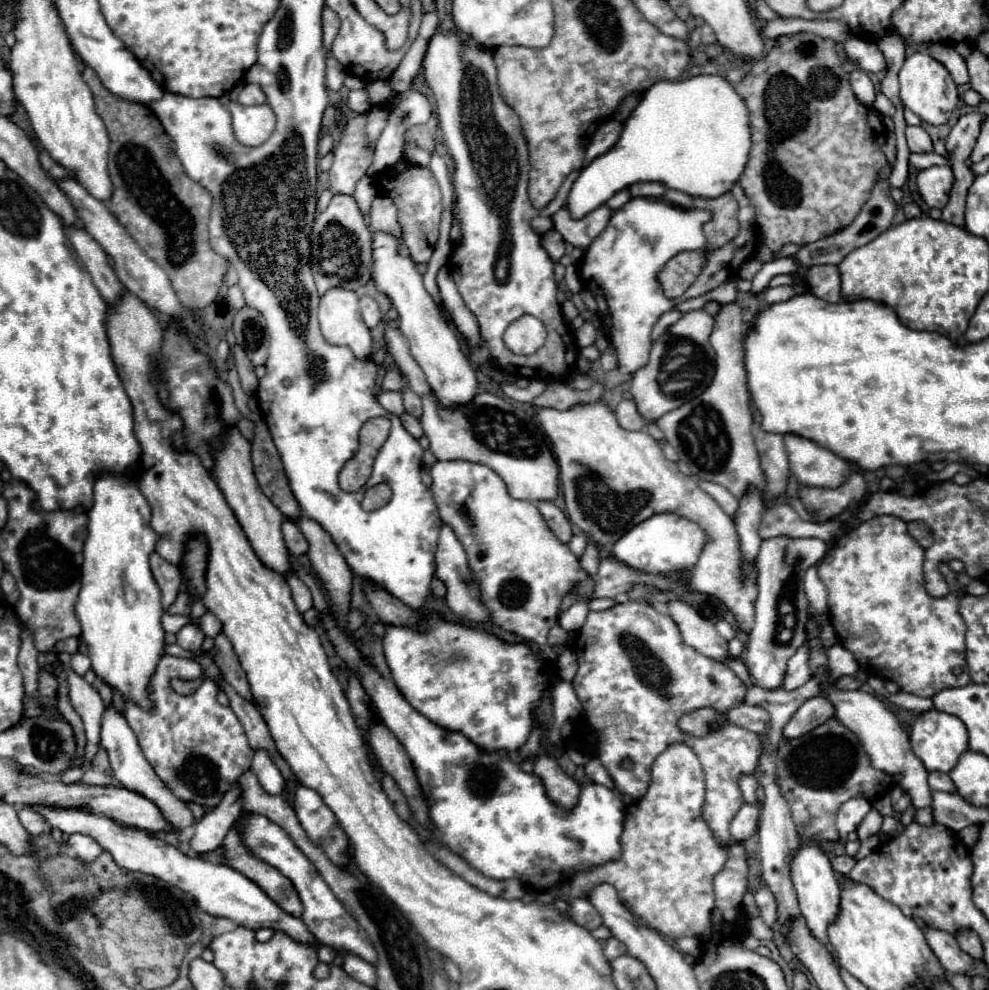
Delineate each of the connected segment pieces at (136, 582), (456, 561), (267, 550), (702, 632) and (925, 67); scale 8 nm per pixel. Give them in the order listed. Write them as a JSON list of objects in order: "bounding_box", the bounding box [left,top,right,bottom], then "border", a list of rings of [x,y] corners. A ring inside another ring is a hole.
[{"bounding_box":[75,475,165,711],"border":[[[103,475],[95,481],[93,507],[87,517],[87,541],[85,541],[85,559],[81,565],[81,591],[75,603],[75,615],[81,623],[81,641],[87,645],[87,655],[91,659],[91,669],[101,677],[113,691],[121,693],[127,701],[139,705],[145,711],[151,711],[151,677],[155,675],[159,659],[165,655],[165,631],[161,627],[161,591],[149,569],[149,555],[155,551],[157,541],[161,539],[151,527],[151,507],[141,495],[135,481],[117,475]],[[125,589],[137,593],[137,601],[127,605]]]},{"bounding_box":[435,525,489,623],"border":[[[447,525],[441,527],[435,559],[437,559],[435,577],[439,577],[447,585],[449,609],[455,615],[465,617],[473,623],[489,621],[487,609],[479,605],[479,593],[475,593],[475,589],[467,585],[467,577],[471,577],[471,571],[467,569],[467,557],[463,553],[463,547],[459,545],[453,529]]]},{"bounding_box":[215,427,293,577],"border":[[[233,427],[225,433],[225,439],[221,439],[215,447],[217,447],[215,449],[215,479],[229,507],[233,509],[239,525],[243,527],[245,537],[249,539],[253,551],[257,553],[257,557],[261,559],[265,567],[279,573],[281,577],[287,577],[293,571],[293,567],[291,567],[289,551],[281,535],[281,523],[285,517],[259,489],[259,483],[253,473],[253,463],[251,463],[251,443],[239,433],[237,427]]]},{"bounding_box":[669,601,731,663],"border":[[[671,601],[669,615],[679,625],[683,641],[689,647],[693,647],[701,655],[711,657],[721,663],[725,663],[731,657],[727,641],[715,631],[715,625],[711,621],[703,619],[691,605],[687,605],[683,601]]]},{"bounding_box":[899,53,959,125],"border":[[[913,53],[911,57],[905,59],[905,65],[899,71],[899,85],[901,85],[903,105],[931,125],[947,123],[953,107],[959,101],[959,93],[949,71],[927,53]]]}]

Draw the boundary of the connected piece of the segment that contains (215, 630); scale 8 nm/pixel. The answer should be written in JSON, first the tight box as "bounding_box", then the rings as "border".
{"bounding_box":[195,613,221,637],"border":[[[205,613],[201,619],[195,619],[195,623],[199,623],[201,625],[201,629],[203,629],[203,633],[207,635],[207,637],[215,637],[215,635],[219,635],[221,633],[221,621],[213,615],[213,613]]]}

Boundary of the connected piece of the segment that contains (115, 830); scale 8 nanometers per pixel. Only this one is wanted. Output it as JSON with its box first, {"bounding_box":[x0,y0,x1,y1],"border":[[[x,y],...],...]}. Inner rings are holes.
{"bounding_box":[33,805,315,943],"border":[[[37,805],[33,809],[37,813],[41,813],[51,827],[55,827],[55,829],[67,833],[67,835],[83,833],[83,835],[93,837],[105,851],[109,851],[113,855],[113,859],[119,867],[153,875],[157,879],[163,879],[165,883],[185,891],[209,915],[235,921],[237,925],[249,927],[253,931],[263,929],[263,927],[269,927],[273,931],[283,931],[283,933],[291,935],[295,941],[301,941],[301,943],[313,943],[315,941],[315,937],[309,933],[309,929],[303,925],[301,919],[285,913],[277,903],[273,903],[263,893],[263,889],[259,889],[251,879],[247,879],[239,871],[231,869],[229,865],[209,863],[201,857],[187,857],[177,847],[157,839],[149,831],[125,827],[125,825],[119,825],[119,823],[107,819],[107,817],[99,817],[99,815],[87,813],[83,809],[51,809],[51,807],[41,807],[41,805]]]}

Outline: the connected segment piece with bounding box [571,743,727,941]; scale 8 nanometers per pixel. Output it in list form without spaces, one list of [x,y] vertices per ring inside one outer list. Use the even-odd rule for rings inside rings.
[[[681,743],[671,747],[683,749],[665,749],[653,763],[651,781],[647,793],[637,803],[627,805],[625,811],[625,827],[621,833],[621,857],[617,861],[607,861],[603,865],[595,865],[589,871],[577,873],[571,877],[571,895],[573,897],[587,897],[589,889],[597,883],[611,883],[615,885],[621,901],[639,915],[651,929],[661,933],[667,939],[677,937],[711,937],[711,909],[713,909],[713,877],[725,865],[727,849],[717,843],[711,829],[701,817],[701,805],[705,797],[705,781],[703,781],[703,767],[697,755]]]

